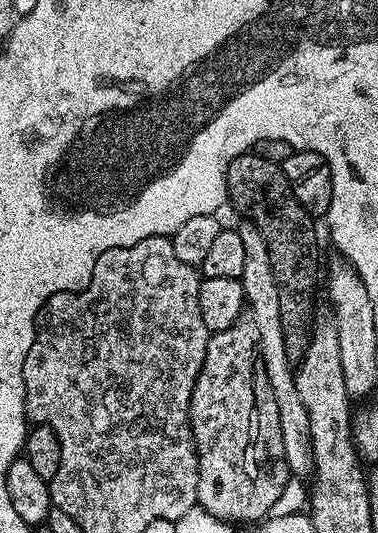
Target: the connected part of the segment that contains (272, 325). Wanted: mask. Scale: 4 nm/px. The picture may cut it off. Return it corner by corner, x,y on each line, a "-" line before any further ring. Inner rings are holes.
252,223
240,226
237,234
239,239
243,239
243,275
239,279
243,283
248,314
259,327
261,361
267,371
267,383
271,383
271,391
279,407
279,425
283,431
285,458
289,464
290,474
294,478
305,479
313,471
311,422
307,419
307,407
303,407
303,399
299,399
294,366
292,364
289,366
289,345
285,342
285,321
281,318
283,294
277,286
264,235

